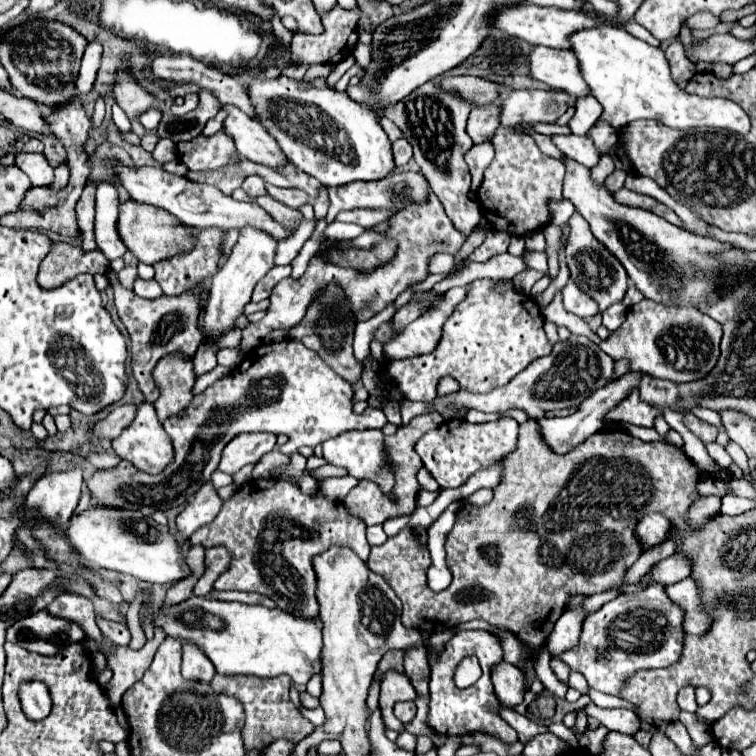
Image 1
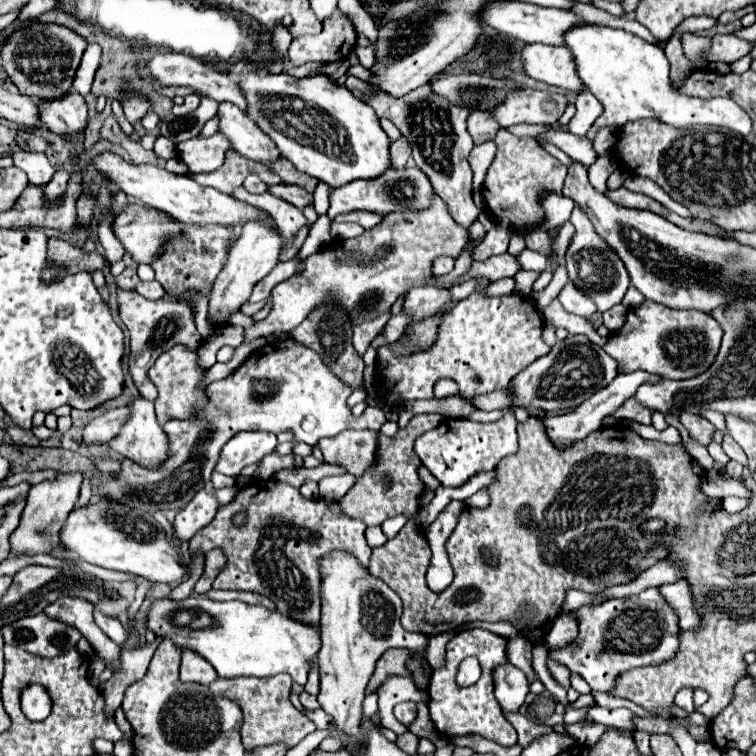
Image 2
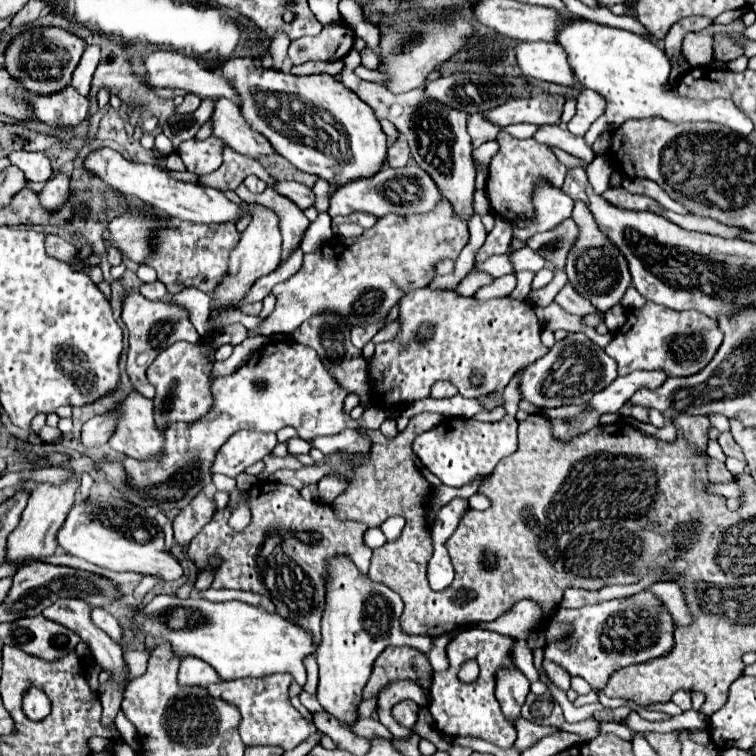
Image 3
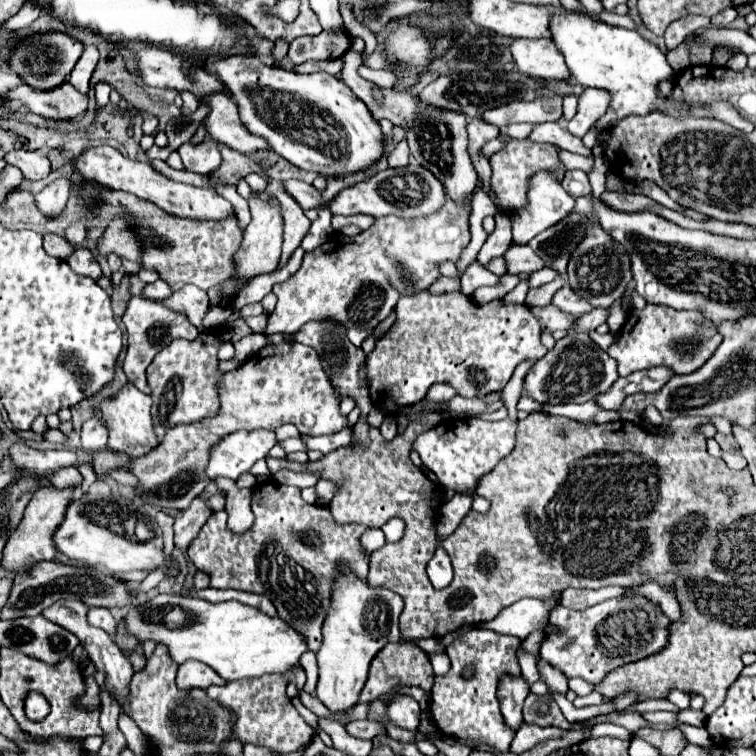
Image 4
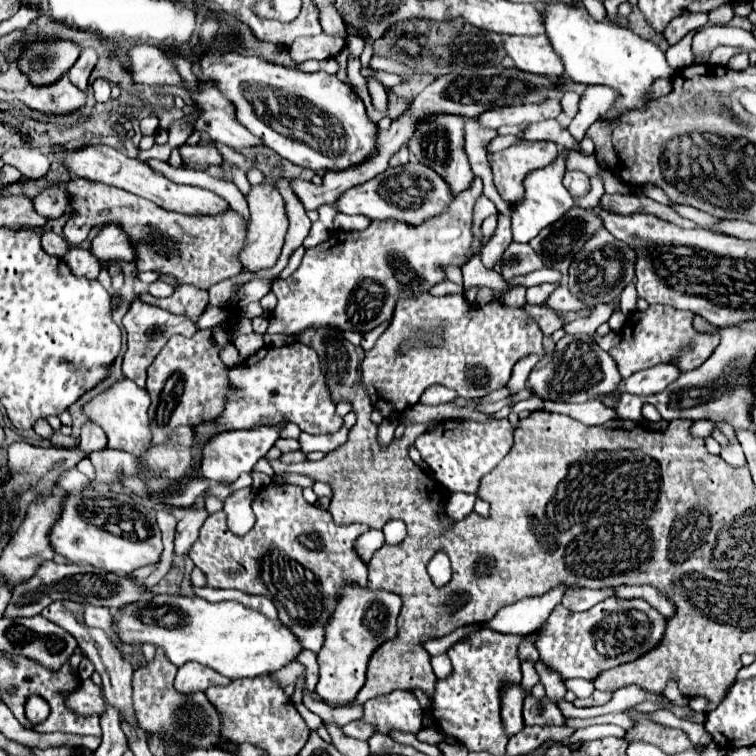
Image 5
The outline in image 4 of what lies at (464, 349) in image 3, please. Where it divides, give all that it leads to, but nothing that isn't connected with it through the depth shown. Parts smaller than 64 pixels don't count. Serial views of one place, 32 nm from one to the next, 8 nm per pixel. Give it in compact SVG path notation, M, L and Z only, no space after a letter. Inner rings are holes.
M422 290L412 296L402 296L402 300L398 300L396 314L398 318L390 336L376 342L374 352L366 358L370 398L386 414L394 412L394 404L396 408L402 408L404 404L410 404L410 400L422 400L427 389L436 382L454 386L458 394L466 398L502 390L520 362L530 360L530 356L542 358L548 352L540 342L540 324L526 304L510 304L506 300L476 304L472 298L460 294L432 294L430 290Z

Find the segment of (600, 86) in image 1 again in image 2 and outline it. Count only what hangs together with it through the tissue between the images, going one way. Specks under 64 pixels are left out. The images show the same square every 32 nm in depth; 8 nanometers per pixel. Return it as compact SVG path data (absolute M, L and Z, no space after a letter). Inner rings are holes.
M582 26L566 32L566 46L570 48L578 74L586 88L602 102L604 112L594 122L588 132L592 140L596 130L602 126L610 126L614 130L622 128L626 122L642 120L642 118L658 118L664 124L674 128L688 128L694 124L704 126L722 126L730 128L742 136L750 134L752 122L748 114L730 98L694 98L680 94L678 88L670 82L670 64L660 46L648 44L642 38L616 30L610 26Z

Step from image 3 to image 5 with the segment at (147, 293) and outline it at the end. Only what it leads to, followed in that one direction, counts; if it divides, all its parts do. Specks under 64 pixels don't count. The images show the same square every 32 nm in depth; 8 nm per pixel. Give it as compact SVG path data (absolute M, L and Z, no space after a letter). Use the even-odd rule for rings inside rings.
M160 280L148 286L148 294L152 294L154 298L164 298L164 296L170 296L172 292L174 292L174 288L166 282L160 282Z

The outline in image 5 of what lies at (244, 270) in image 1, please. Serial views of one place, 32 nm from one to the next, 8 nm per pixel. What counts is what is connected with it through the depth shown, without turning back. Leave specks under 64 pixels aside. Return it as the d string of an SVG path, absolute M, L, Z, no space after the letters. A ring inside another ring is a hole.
M266 176L266 182L262 186L254 186L248 194L248 206L250 206L250 226L246 232L246 242L242 252L238 254L238 260L242 264L242 270L246 272L258 272L264 268L272 268L280 256L282 244L284 244L284 234L288 228L288 220L284 214L284 202L282 196L274 190L272 182L276 176Z

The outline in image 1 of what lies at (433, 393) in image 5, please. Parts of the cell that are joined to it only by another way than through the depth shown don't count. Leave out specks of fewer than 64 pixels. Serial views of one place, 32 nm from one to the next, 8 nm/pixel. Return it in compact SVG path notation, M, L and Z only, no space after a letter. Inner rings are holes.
M442 378L438 382L438 396L448 396L450 392L456 392L460 388L460 384L454 378Z

